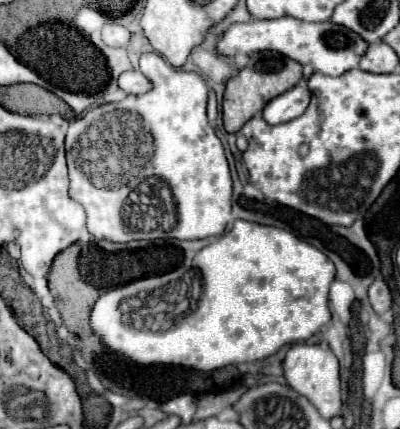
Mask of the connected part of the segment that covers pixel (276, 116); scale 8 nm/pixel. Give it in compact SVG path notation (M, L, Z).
M295 85L293 89L285 91L283 95L277 95L275 99L271 99L271 103L267 103L267 107L263 107L261 119L269 125L279 125L279 123L291 121L307 109L309 99L311 99L309 89Z

